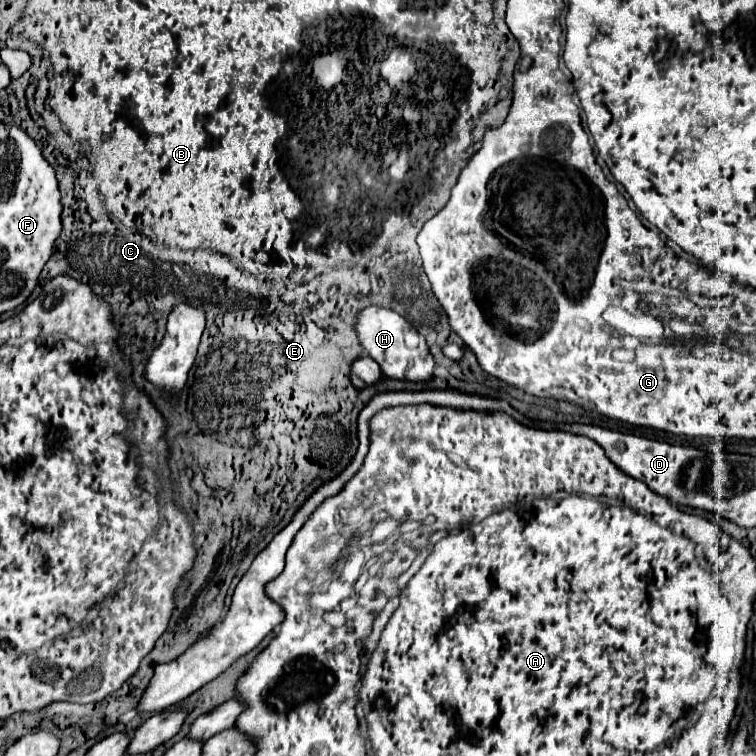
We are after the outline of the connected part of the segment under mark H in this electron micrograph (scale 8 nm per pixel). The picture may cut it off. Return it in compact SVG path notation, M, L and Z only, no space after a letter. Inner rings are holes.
M370 305L358 311L354 331L362 349L380 365L384 375L394 379L410 379L410 381L426 381L432 377L434 357L430 355L424 337L416 333L416 329L396 311Z

